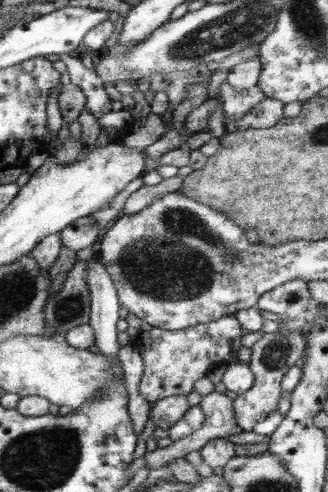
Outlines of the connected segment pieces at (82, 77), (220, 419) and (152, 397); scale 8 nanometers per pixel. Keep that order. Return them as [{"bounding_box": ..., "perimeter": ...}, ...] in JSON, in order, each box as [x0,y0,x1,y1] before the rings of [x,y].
[{"bounding_box":[59,54,112,119],"perimeter":[[[65,54],[60,55],[59,59],[65,62],[71,83],[84,93],[85,111],[90,112],[90,115],[97,119],[112,112],[110,97],[108,97],[104,89],[104,82],[98,73],[94,69],[86,68],[81,57]]]},{"bounding_box":[146,392,243,469],"perimeter":[[[210,392],[208,396],[202,396],[199,406],[206,417],[201,428],[182,439],[172,441],[169,446],[146,452],[146,467],[154,469],[167,466],[177,458],[185,458],[192,451],[199,451],[212,439],[222,436],[228,438],[232,434],[243,432],[237,427],[234,418],[233,400],[226,394]]]},{"bounding_box":[132,315,246,404],"perimeter":[[[235,315],[184,330],[170,330],[154,328],[143,331],[132,342],[136,350],[142,355],[144,372],[139,382],[139,392],[148,403],[154,404],[158,400],[170,396],[187,396],[193,392],[195,382],[230,360],[236,360],[237,352],[242,347],[242,336],[246,330]]]}]

